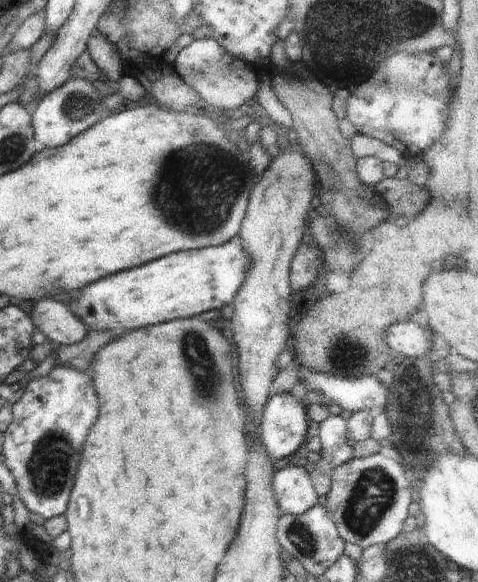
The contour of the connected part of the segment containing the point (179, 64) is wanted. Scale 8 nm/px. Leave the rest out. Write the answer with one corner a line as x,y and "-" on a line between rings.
212,39
195,40
175,56
172,70
180,80
189,86
199,97
201,105
219,113
239,109
258,91
258,80
250,66
230,56

